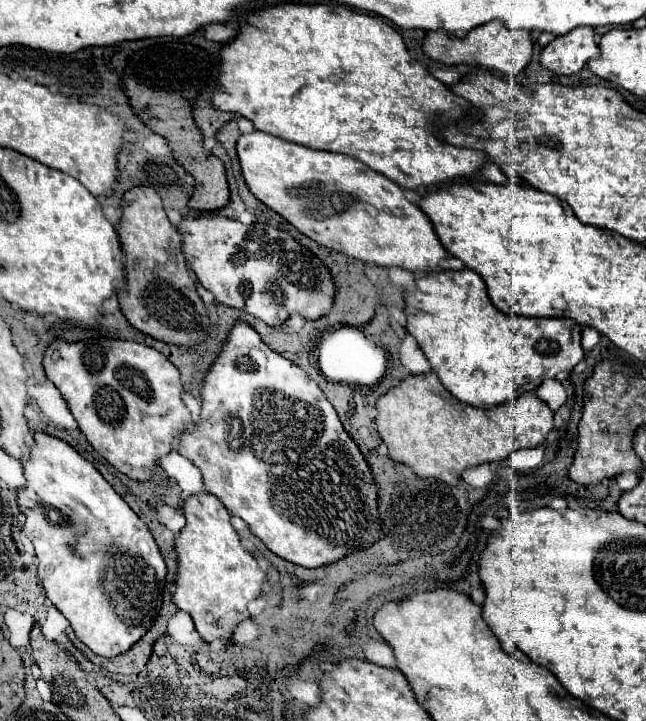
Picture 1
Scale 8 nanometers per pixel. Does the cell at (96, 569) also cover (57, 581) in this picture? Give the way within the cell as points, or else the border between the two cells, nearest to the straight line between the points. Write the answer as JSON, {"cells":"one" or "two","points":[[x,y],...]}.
{"cells":"one","points":[[78,576]]}

